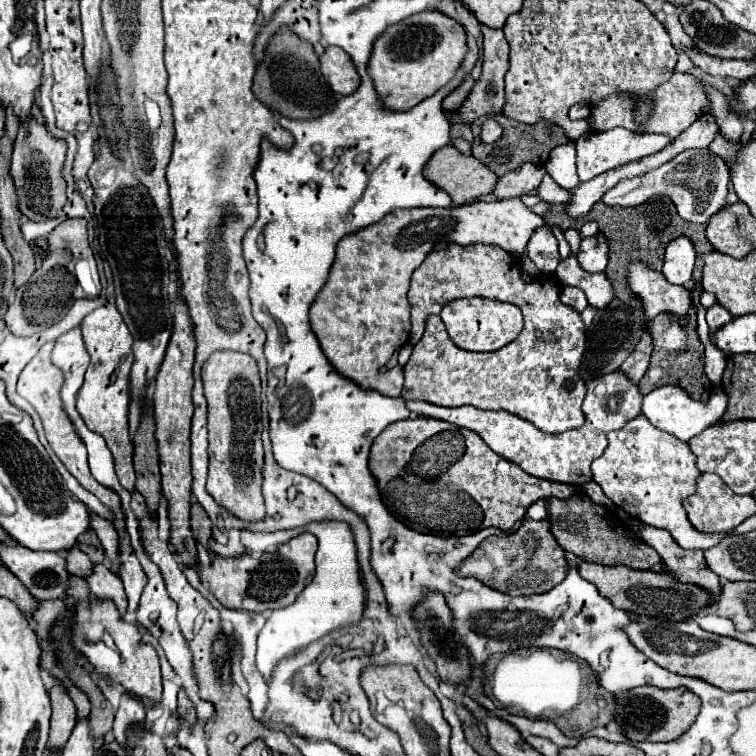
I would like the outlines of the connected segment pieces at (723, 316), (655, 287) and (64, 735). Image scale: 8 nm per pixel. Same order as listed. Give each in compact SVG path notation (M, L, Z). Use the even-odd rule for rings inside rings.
M719 303L707 307L707 323L709 323L711 331L715 331L715 327L721 327L723 323L727 323L727 319L733 319L733 316Z
M631 263L629 267L629 287L637 291L645 305L647 321L651 321L661 311L671 311L683 317L691 305L689 291L685 287L677 287L663 279L663 273L651 271L645 263Z
M53 677L53 687L49 689L49 697L53 703L53 715L51 715L51 733L49 733L49 745L51 749L59 749L67 743L73 725L77 721L77 709L75 703L71 701L67 689L63 683Z

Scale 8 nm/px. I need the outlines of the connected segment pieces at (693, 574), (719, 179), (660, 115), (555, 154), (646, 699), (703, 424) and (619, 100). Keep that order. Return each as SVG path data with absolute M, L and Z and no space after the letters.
M639 523L639 533L643 541L653 547L663 559L669 573L673 573L679 581L697 583L699 587L713 591L713 601L721 595L721 579L707 567L703 551L683 549L667 529L655 529L647 523Z
M691 149L691 151L679 153L675 159L671 159L669 163L665 163L663 167L647 175L619 181L613 189L609 189L603 195L601 201L607 205L633 207L633 205L645 203L647 199L655 195L667 195L675 203L681 219L691 221L691 223L709 223L711 215L721 211L725 205L727 185L729 185L727 163L719 155L715 155L711 149Z
M673 73L673 77L659 85L655 89L655 111L649 123L645 125L647 133L663 133L669 137L677 137L681 131L685 131L695 119L699 119L703 113L707 113L711 107L711 101L707 99L707 93L703 91L701 77L691 73Z
M567 143L563 147L555 147L549 155L545 169L557 185L567 187L567 189L575 189L579 183L577 169L575 169L575 145Z
M637 687L631 689L617 699L615 709L615 721L621 725L625 735L631 741L675 741L687 731L701 709L701 699L687 687L675 687L675 689L659 689L659 687Z
M663 385L663 387L657 387L657 389L653 389L651 393L645 395L645 399L643 399L643 415L657 429L675 435L681 441L689 441L691 437L699 435L701 431L711 427L715 421L719 421L723 411L725 411L725 405L727 405L727 395L721 389L717 389L707 401L697 401L677 385Z
M613 95L605 101L599 101L591 109L591 129L607 131L613 127L625 127L629 131L637 131L639 127L633 123L633 97L631 95Z

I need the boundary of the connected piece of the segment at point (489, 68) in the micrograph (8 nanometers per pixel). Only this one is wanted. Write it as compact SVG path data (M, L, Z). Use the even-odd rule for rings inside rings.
M481 25L483 31L483 73L481 79L475 83L475 87L471 89L469 97L465 99L465 103L461 105L459 113L451 119L451 123L473 123L473 119L481 117L481 115L495 115L501 113L501 105L505 99L505 91L503 91L503 77L507 73L507 57L509 57L509 43L505 39L503 29L491 29Z

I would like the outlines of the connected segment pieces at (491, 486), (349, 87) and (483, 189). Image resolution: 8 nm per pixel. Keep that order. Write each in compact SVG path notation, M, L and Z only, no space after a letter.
M417 417L391 423L375 439L371 447L371 473L377 477L383 501L387 501L387 507L391 507L397 519L401 519L417 531L435 533L441 537L471 535L485 527L499 527L503 531L509 531L517 521L525 519L529 505L533 505L535 501L547 497L569 499L569 495L575 491L575 487L567 483L537 479L525 473L519 465L513 465L507 477L499 477L495 473L495 465L499 459L501 457L495 451L491 451L475 431L431 417Z
M327 47L321 57L321 73L337 95L351 95L359 87L359 73L351 57L339 47Z
M447 145L447 147L439 149L431 157L431 163L427 163L427 171L423 171L423 173L427 173L427 179L431 179L437 187L443 187L445 191L449 191L455 205L473 203L473 199L489 195L497 185L497 175L487 165L483 165L473 155L463 155L453 145Z

